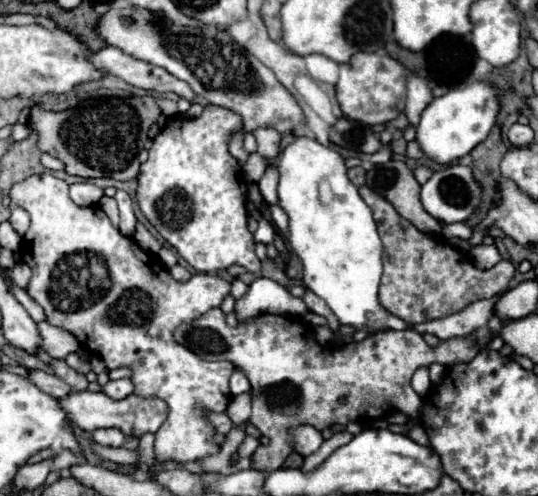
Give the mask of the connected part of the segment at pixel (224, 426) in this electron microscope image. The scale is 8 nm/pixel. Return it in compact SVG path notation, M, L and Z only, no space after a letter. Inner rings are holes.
M210 414L210 420L212 420L212 424L218 428L220 434L228 434L228 432L234 428L232 420L230 420L226 414Z

